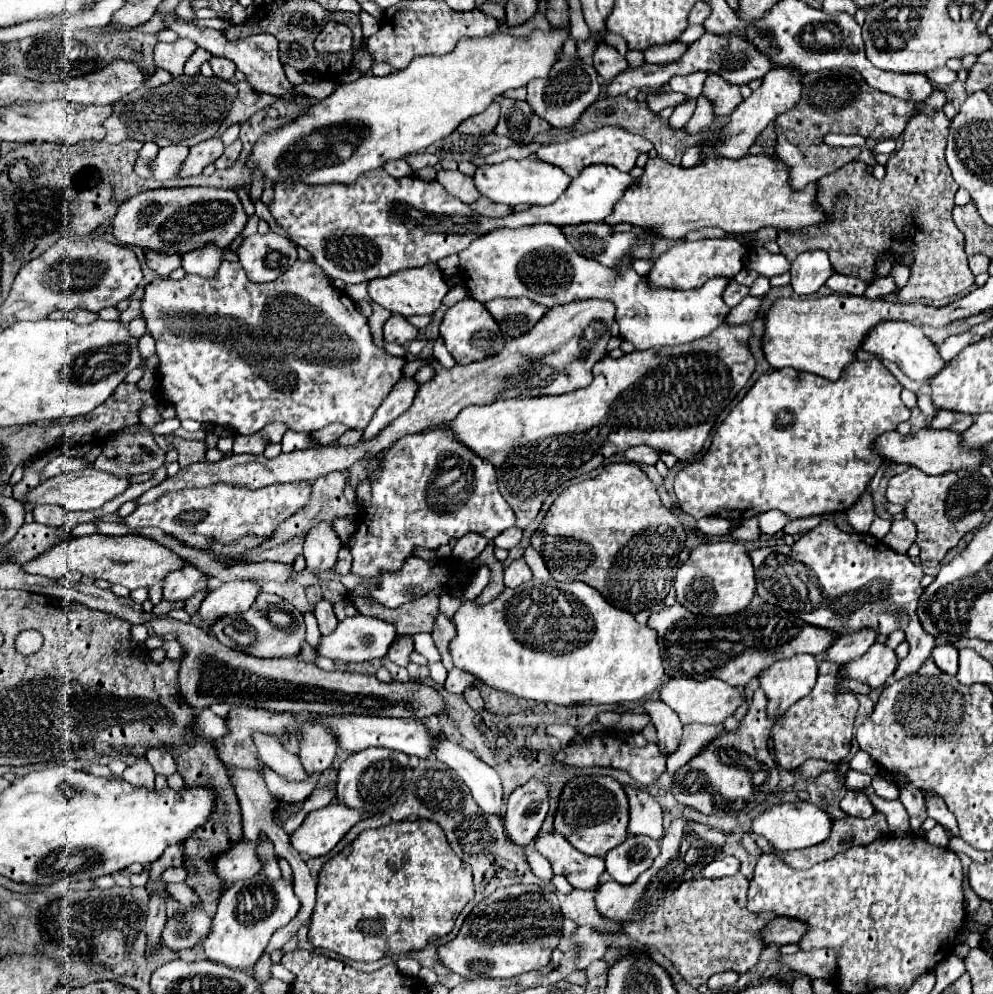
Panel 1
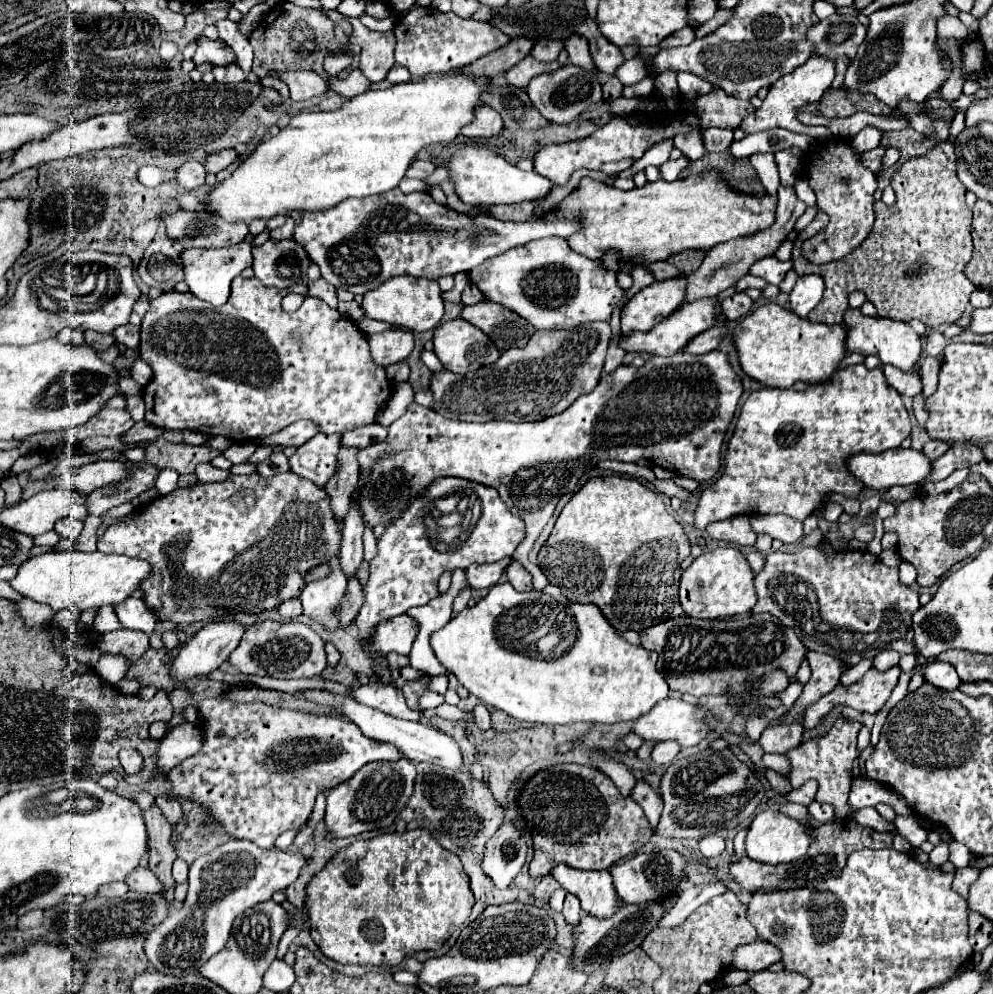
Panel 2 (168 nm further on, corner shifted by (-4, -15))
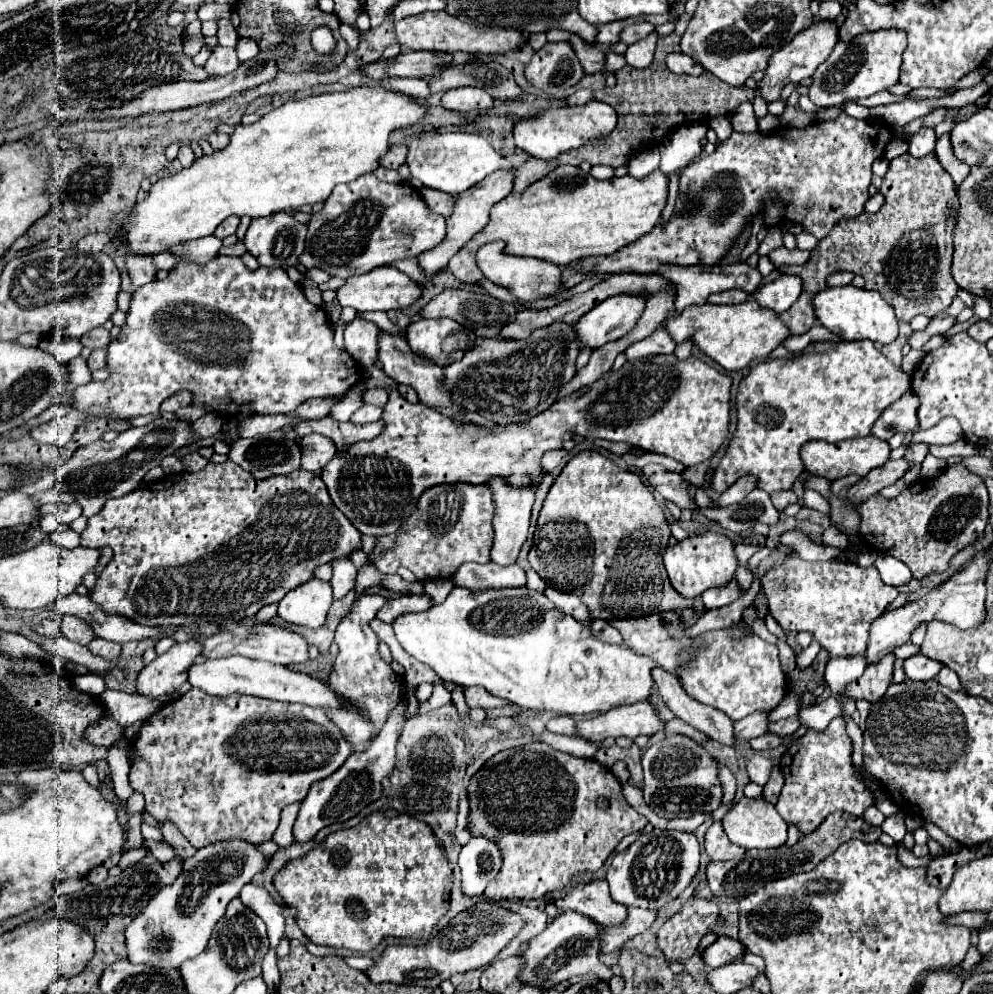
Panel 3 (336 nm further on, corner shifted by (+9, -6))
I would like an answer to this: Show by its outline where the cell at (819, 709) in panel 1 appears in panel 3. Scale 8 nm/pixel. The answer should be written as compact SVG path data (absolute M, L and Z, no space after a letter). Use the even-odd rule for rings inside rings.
M834 718L822 734L806 732L794 742L780 758L780 770L784 774L784 788L776 802L778 814L800 830L802 836L814 832L828 814L840 810L854 816L862 816L866 808L874 806L874 794L856 776L852 766L852 740L846 734L846 720Z

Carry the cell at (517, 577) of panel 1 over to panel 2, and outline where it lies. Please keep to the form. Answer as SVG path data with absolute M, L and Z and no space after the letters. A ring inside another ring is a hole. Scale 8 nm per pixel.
M511 561L511 565L507 567L507 577L509 583L515 587L515 591L533 591L531 575L517 561Z

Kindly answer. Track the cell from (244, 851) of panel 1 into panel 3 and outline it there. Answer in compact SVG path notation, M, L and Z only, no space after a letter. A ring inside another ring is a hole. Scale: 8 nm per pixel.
M230 840L230 842L216 842L202 850L198 850L192 858L182 862L182 874L176 878L172 886L162 888L148 906L134 918L134 922L126 928L126 950L128 960L132 964L150 964L156 968L180 968L182 962L198 956L212 934L212 926L222 918L228 902L240 894L242 886L248 884L256 874L260 874L266 868L268 860L254 848L254 844L246 840Z

